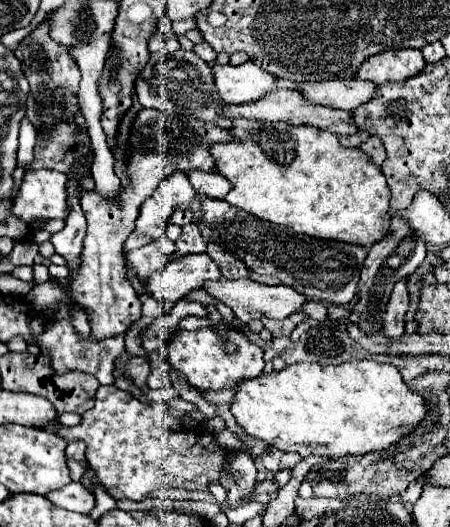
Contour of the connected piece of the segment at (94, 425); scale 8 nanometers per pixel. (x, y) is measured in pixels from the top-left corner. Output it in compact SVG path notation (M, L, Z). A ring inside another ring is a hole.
M101 385L95 393L95 407L81 415L81 423L75 427L65 427L61 423L55 425L55 433L65 439L83 439L87 443L85 459L95 471L97 483L113 497L113 499L129 499L143 501L157 489L185 489L185 491L209 491L211 483L219 483L223 469L231 463L231 451L217 443L211 433L201 435L199 431L165 431L153 425L153 411L149 405L143 405L127 391L117 389L115 385Z

